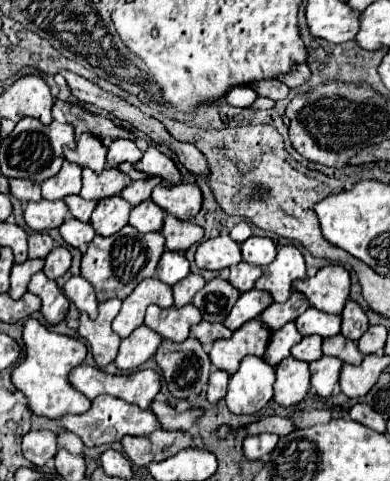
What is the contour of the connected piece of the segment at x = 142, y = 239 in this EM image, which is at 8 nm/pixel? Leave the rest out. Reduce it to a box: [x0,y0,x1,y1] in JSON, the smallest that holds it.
[81,225,165,303]

